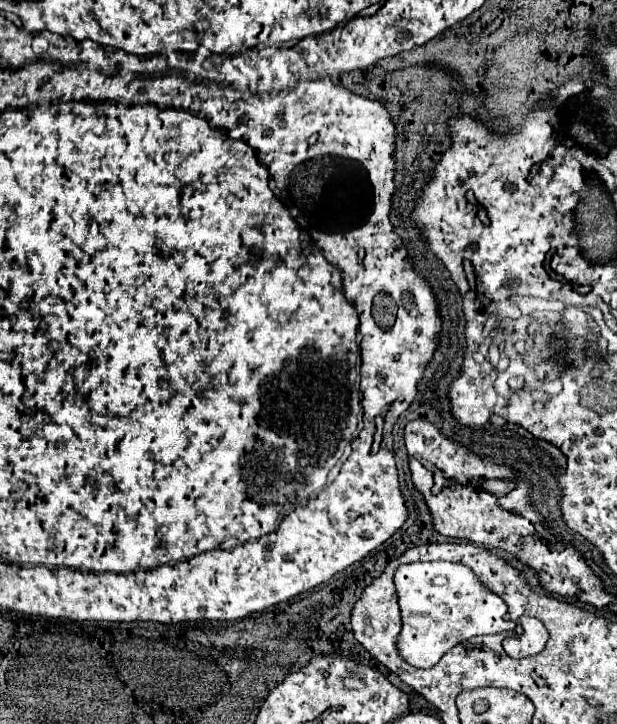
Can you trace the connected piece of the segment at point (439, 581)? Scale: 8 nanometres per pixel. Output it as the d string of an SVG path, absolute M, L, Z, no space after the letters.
M415 562L395 572L403 628L397 636L399 656L421 670L433 668L441 656L463 640L479 634L503 634L515 628L503 620L507 604L463 564L453 562Z

